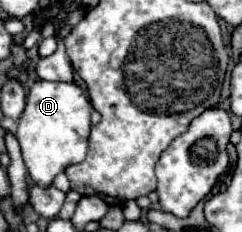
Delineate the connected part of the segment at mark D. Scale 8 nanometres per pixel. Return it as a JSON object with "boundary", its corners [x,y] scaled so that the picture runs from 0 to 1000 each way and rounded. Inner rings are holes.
{"boundary":[[[314,345],[140,353],[107,422],[107,474],[91,483],[74,517],[66,595],[91,638],[107,733],[157,802],[207,802],[240,741],[355,681],[364,595],[372,595],[372,552],[380,552],[380,526],[372,526],[380,474],[388,466],[372,448],[364,388],[331,371]]]}

